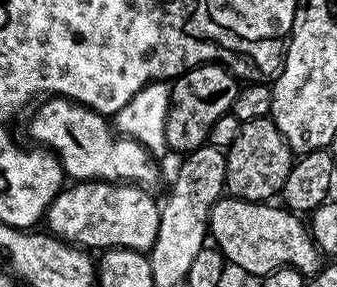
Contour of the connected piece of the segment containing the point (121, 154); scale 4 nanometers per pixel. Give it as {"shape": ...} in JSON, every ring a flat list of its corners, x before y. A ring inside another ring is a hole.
{"shape":[[61,98,61,107,57,107,57,115,45,115,45,123,37,127,37,135,45,135,42,144,49,139,45,147,57,156,61,170,70,180,120,181,153,189,157,183,157,167,149,156,150,148,132,137,118,133,111,123,109,128,109,123,110,120,106,116,79,103,74,107,65,107,65,99]]}

